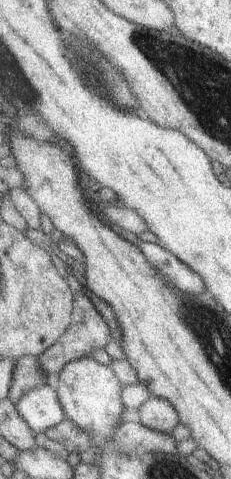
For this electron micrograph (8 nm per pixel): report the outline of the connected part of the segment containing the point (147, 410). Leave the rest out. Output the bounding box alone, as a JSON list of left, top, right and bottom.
[139,396,180,434]

